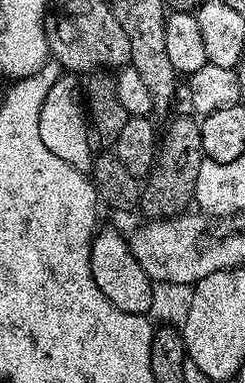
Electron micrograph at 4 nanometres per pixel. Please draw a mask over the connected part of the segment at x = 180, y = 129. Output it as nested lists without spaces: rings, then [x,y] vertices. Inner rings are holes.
[[[192,115],[177,116],[170,123],[167,133],[158,144],[153,168],[147,178],[147,184],[139,199],[139,209],[152,220],[168,219],[183,213],[193,201],[196,176],[205,158],[202,151],[202,133],[200,122]]]

